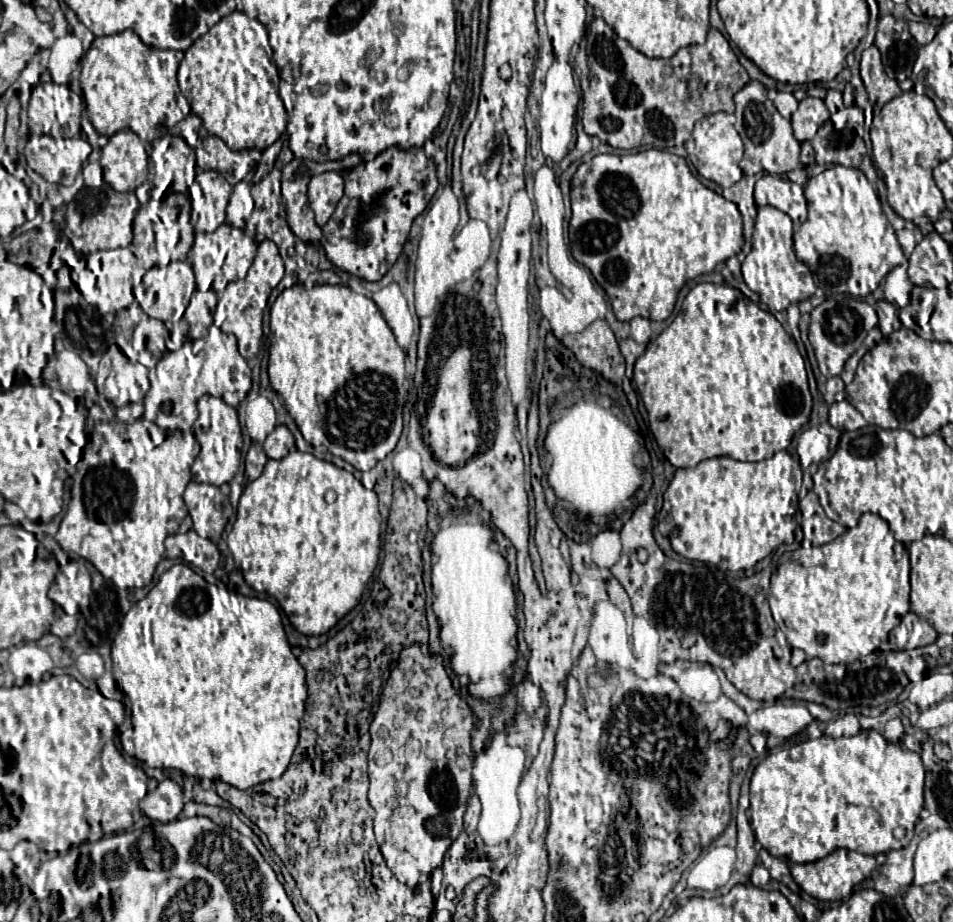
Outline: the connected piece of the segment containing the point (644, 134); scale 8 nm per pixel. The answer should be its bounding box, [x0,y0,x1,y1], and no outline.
[582,17,750,157]

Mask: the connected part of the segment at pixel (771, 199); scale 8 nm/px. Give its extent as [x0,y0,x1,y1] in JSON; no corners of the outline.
[754,175,806,227]

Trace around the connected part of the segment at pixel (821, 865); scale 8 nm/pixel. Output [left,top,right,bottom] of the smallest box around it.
[790,849,878,901]

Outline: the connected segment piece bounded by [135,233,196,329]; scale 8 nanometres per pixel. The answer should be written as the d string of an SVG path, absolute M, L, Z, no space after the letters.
M154 233L154 255L156 255L156 265L154 267L142 267L140 266L139 273L136 277L136 283L140 291L142 292L143 297L146 300L149 312L151 313L150 317L162 321L166 328L171 324L177 322L181 317L184 317L184 312L190 302L193 292L196 289L195 278L193 274L192 267L189 263L184 261L172 261L165 267L159 267L160 259L155 249L155 233Z

